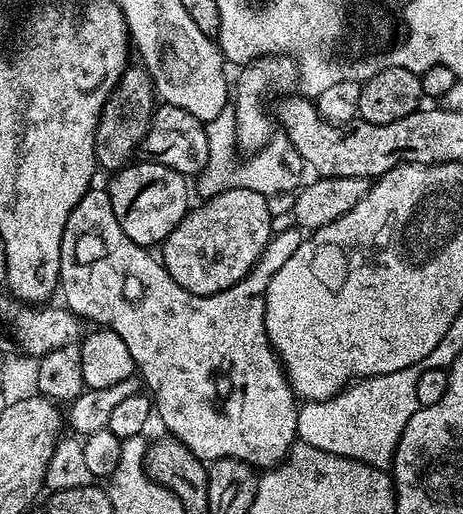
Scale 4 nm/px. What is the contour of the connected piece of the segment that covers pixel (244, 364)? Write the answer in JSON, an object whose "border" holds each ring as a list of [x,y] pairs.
{"border":[[[105,189],[87,190],[76,208],[72,208],[68,224],[64,224],[58,273],[61,301],[78,318],[116,332],[116,336],[124,340],[145,389],[152,395],[157,417],[159,414],[170,429],[167,431],[203,463],[235,458],[255,468],[273,468],[285,458],[298,437],[299,403],[266,334],[268,284],[272,284],[272,276],[284,268],[288,256],[296,252],[304,237],[303,231],[289,229],[279,229],[271,237],[253,269],[241,282],[218,294],[194,295],[176,284],[147,247],[137,246],[124,236],[124,228],[120,228],[120,220],[116,220],[116,212],[112,212],[112,200]]]}

